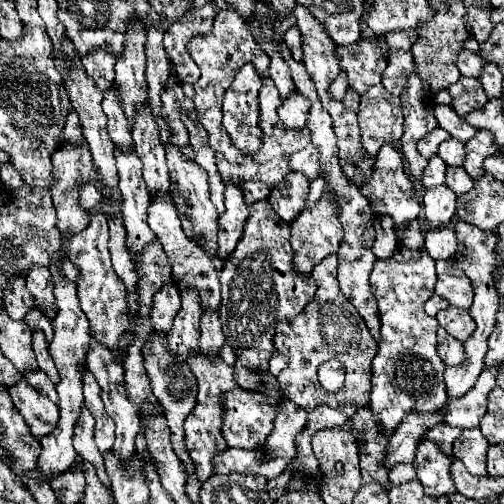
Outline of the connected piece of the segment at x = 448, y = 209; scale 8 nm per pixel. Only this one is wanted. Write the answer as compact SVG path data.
M446 185L424 193L424 213L432 227L446 227L456 213L456 193Z

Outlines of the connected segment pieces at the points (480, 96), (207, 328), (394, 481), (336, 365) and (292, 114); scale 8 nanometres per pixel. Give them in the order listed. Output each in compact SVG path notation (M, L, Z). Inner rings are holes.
M460 77L454 85L448 87L448 93L452 97L452 109L462 117L474 109L480 109L488 101L480 81L472 77Z
M206 313L202 317L200 325L200 351L206 353L208 357L216 357L218 349L224 345L224 335L222 335L222 325L218 319L218 313Z
M412 463L408 465L396 465L392 471L390 471L390 485L402 485L406 481L412 481L416 479L416 469Z
M335 358L329 360L318 369L318 379L326 391L330 391L330 393L340 391L345 379L344 365Z
M294 91L278 107L278 117L280 117L280 121L286 127L290 127L290 129L302 129L302 127L306 127L308 109L310 109L310 101L306 97L302 97L302 93Z

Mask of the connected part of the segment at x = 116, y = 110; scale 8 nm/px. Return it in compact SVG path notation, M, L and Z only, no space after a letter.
M114 85L110 89L110 93L104 93L102 109L108 117L108 135L110 135L110 139L124 151L132 149L130 121L126 121L126 113L122 113L122 105L118 105L118 93L114 93Z

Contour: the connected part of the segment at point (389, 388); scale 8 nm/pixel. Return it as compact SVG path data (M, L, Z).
M400 249L392 259L376 261L370 285L382 321L382 341L378 343L378 355L372 361L370 409L380 433L390 437L406 413L438 411L448 399L446 385L442 381L446 365L442 365L436 351L438 321L428 317L424 311L424 303L432 297L436 285L434 259L430 259L426 249Z

